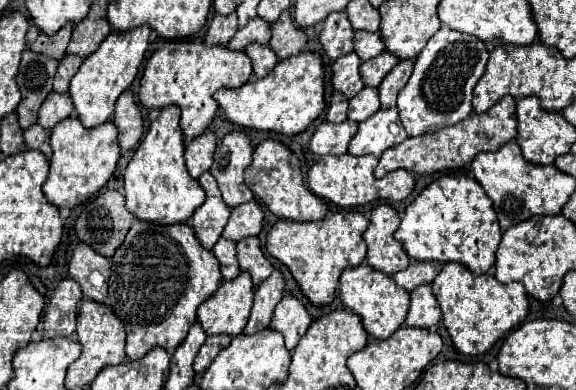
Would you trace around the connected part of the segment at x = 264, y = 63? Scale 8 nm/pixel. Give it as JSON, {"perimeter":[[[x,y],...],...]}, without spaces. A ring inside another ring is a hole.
{"perimeter":[[[248,46],[246,48],[246,56],[252,62],[254,78],[268,76],[272,72],[272,68],[276,66],[276,62],[278,62],[276,54],[268,46]]]}

